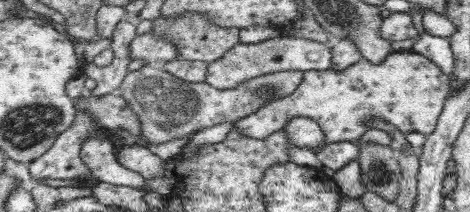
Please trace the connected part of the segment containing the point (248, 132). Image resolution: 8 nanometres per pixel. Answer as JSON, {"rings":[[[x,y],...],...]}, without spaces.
{"rings":[[[409,45],[402,46],[389,52],[379,63],[362,58],[341,71],[330,69],[305,72],[303,82],[293,93],[236,121],[232,129],[251,139],[265,139],[280,131],[291,116],[310,117],[320,125],[323,143],[319,147],[291,144],[286,147],[286,154],[296,164],[318,166],[318,150],[330,143],[353,142],[363,138],[390,146],[393,134],[387,130],[371,128],[369,123],[375,121],[389,123],[403,133],[415,130],[426,135],[435,131],[444,101],[452,90],[451,85],[452,79],[443,73],[437,63],[409,48]]]}

